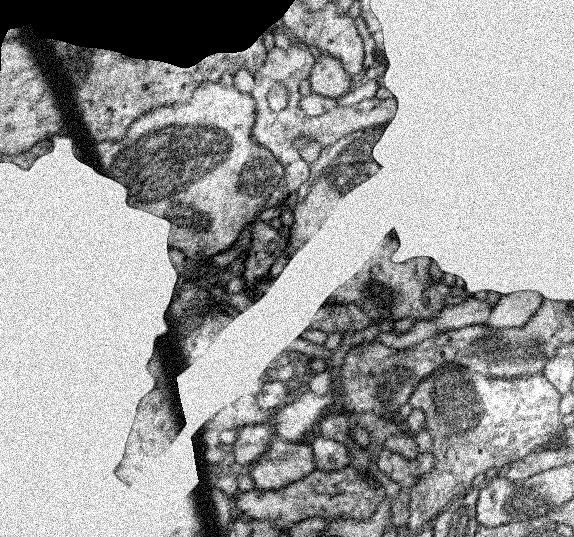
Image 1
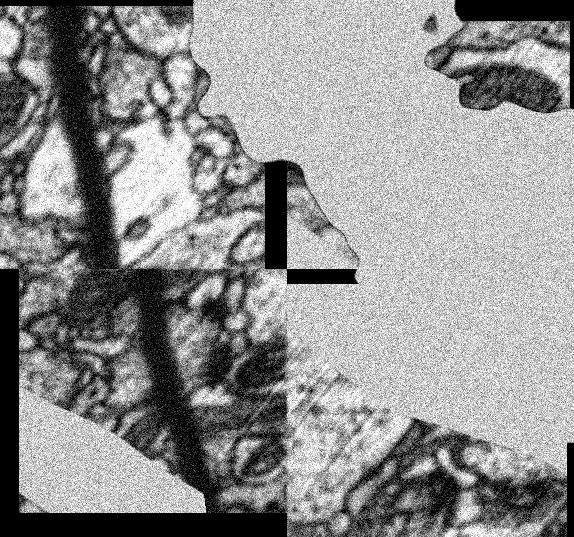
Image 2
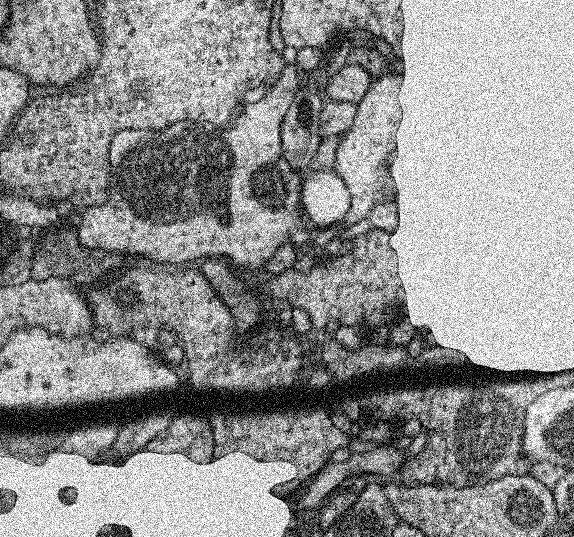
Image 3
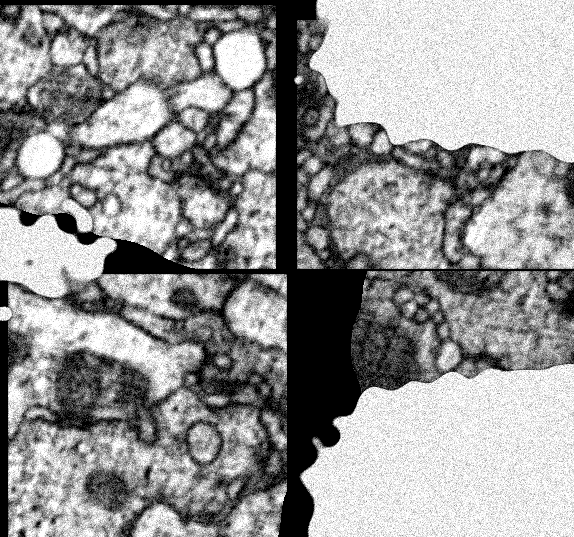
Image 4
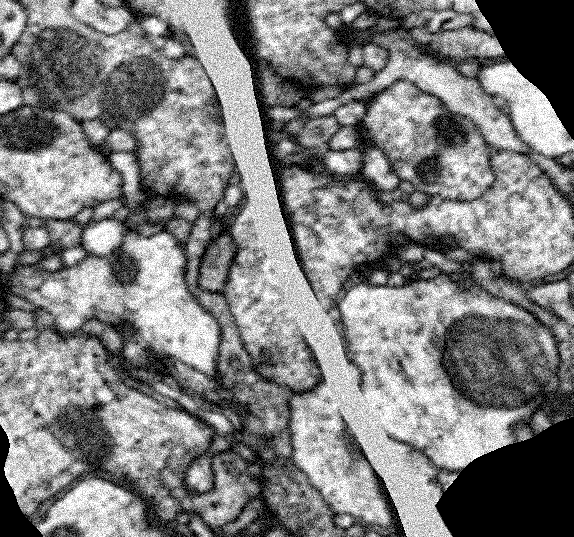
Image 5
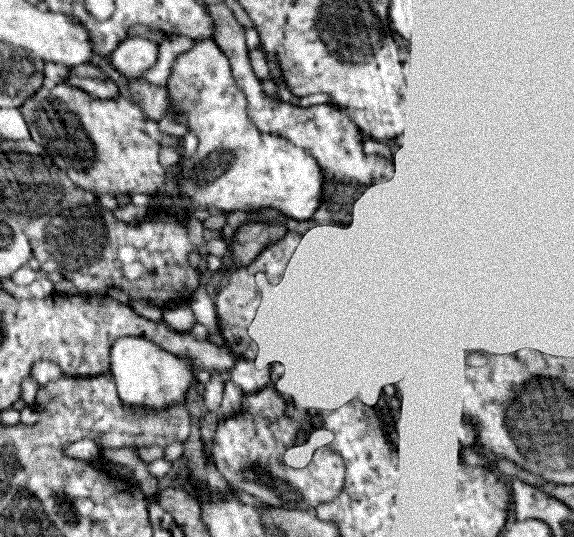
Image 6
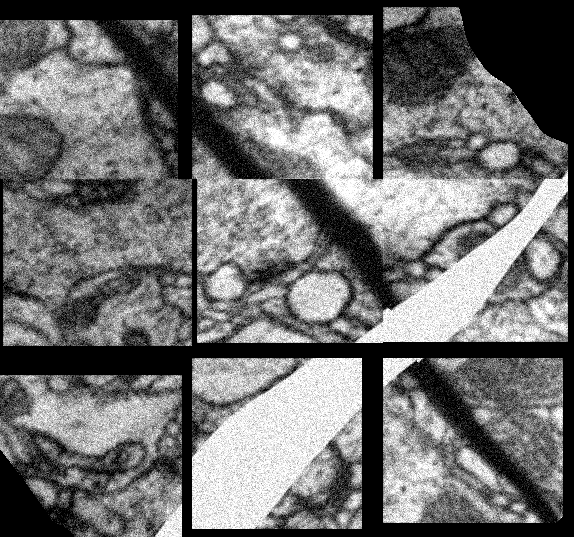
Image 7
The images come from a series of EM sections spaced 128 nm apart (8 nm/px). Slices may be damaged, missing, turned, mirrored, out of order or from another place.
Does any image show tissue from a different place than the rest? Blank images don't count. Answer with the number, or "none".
none

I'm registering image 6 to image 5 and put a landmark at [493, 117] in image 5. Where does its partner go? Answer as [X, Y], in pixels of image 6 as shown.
[280, 523]

